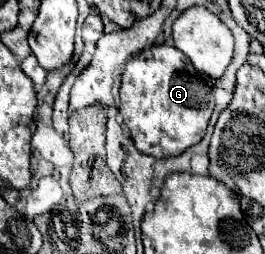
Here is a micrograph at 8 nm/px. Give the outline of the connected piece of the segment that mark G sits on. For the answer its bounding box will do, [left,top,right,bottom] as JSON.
[120,45,212,159]

